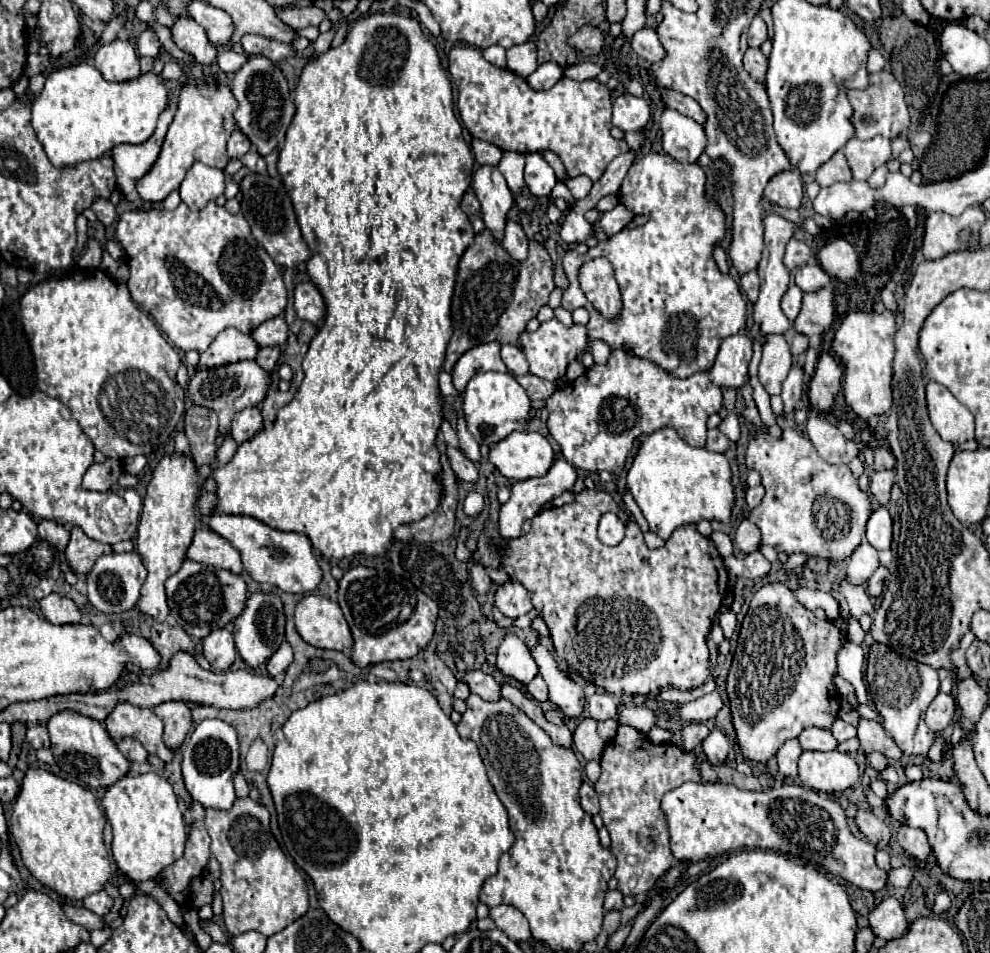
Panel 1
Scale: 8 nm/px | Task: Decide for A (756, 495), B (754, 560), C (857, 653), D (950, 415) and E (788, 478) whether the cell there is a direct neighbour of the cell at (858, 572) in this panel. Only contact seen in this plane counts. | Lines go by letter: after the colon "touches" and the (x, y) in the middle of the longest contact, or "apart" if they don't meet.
A: apart
B: apart
C: apart
D: apart
E: touches (856, 548)

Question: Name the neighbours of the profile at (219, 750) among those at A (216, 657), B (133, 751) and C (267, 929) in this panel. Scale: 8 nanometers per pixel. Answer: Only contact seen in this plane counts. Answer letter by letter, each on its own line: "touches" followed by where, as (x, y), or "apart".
A: apart
B: apart
C: touches (221, 808)

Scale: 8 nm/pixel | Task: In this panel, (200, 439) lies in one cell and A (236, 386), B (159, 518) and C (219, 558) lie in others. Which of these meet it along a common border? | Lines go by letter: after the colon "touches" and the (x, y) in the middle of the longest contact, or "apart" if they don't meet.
A: touches (214, 412)
B: touches (194, 460)
C: apart

